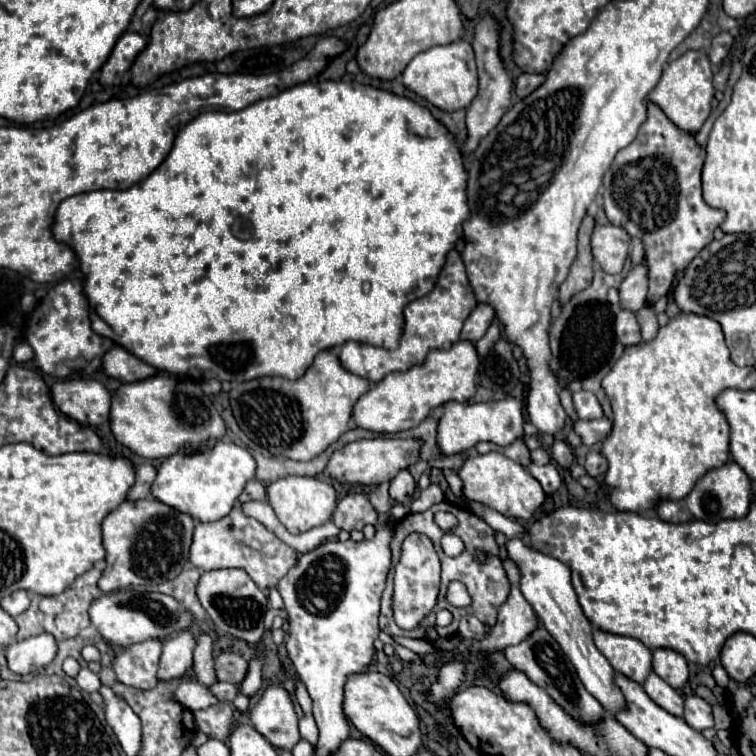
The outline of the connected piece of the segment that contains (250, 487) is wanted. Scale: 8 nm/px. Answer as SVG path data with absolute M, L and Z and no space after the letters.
M250 480L244 488L244 492L240 494L238 502L250 502L250 500L260 500L264 502L266 500L266 486L258 480Z

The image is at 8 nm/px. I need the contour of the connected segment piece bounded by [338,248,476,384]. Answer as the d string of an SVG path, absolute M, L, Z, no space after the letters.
M454 248L446 254L446 264L438 274L434 290L406 306L406 328L402 332L400 346L394 352L360 342L346 342L338 352L338 360L344 366L344 370L376 384L390 372L404 372L414 364L422 364L430 348L448 348L450 344L458 342L464 320L468 318L472 308L476 308L476 298L468 284L464 262L458 250Z

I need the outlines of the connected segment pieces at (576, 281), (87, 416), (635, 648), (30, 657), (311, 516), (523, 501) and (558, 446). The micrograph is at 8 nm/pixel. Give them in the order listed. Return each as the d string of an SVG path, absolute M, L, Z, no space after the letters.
M586 216L578 230L578 258L574 260L566 282L560 286L560 304L564 306L576 292L584 290L592 282L592 252L590 252L590 236L594 230L594 220Z
M68 378L52 386L54 404L62 414L84 426L98 426L110 418L110 392L92 378Z
M596 628L594 644L608 658L616 672L638 684L644 684L644 678L652 672L652 652L636 638L616 636Z
M40 634L16 642L6 648L6 662L10 672L14 674L32 674L44 666L48 666L56 656L56 640L50 634Z
M288 476L268 486L268 502L274 508L278 520L286 526L286 530L290 534L300 534L300 532L308 532L310 528L322 526L332 518L332 512L336 508L336 490L326 480Z
M488 452L488 454L476 454L470 456L464 466L460 468L458 476L464 482L464 496L476 502L482 502L500 514L508 518L518 520L530 520L544 502L544 490L538 480L534 480L528 470L514 460L506 458L500 452Z
M554 440L554 444L552 444L552 458L554 458L562 468L570 468L570 464L574 462L572 448L570 448L564 440Z

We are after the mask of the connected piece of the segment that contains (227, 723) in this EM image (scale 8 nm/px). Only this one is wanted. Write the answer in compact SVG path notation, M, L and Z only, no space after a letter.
M218 702L216 706L210 706L206 710L196 710L192 714L196 728L204 732L208 738L226 740L230 736L232 706L228 702Z

